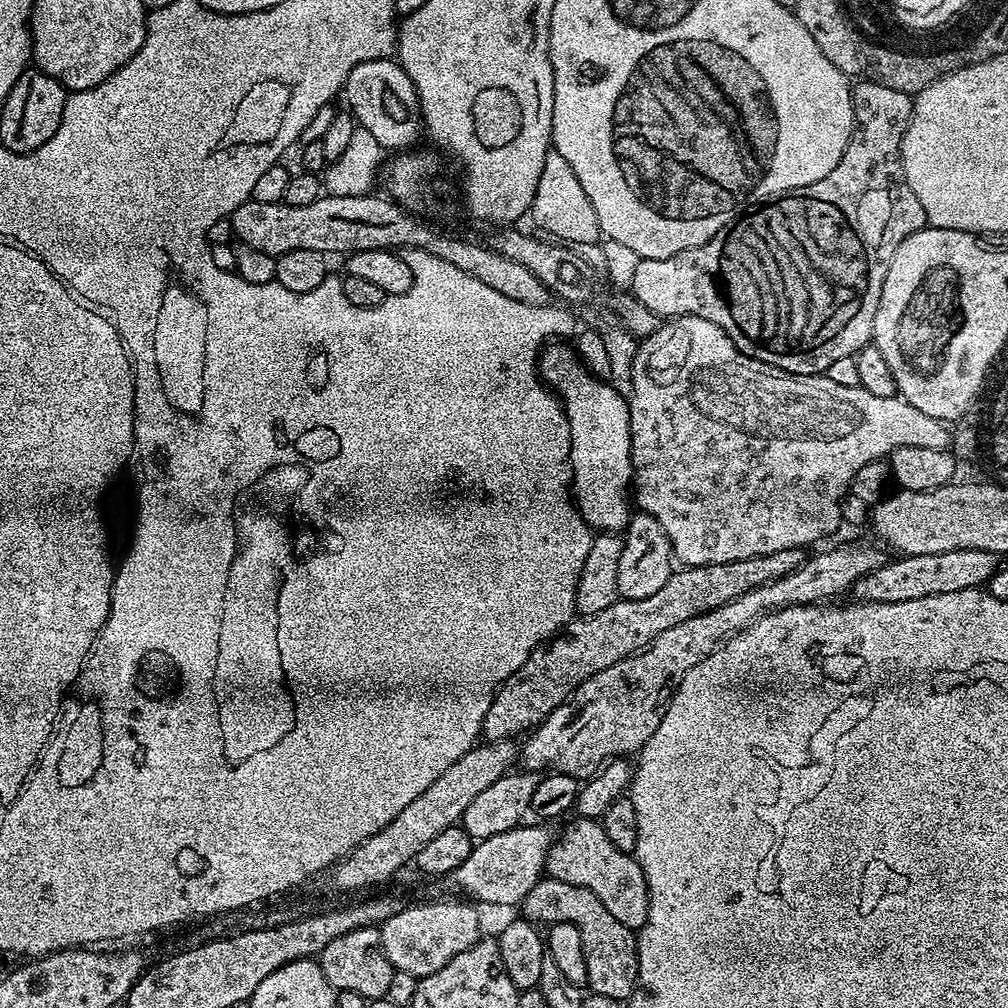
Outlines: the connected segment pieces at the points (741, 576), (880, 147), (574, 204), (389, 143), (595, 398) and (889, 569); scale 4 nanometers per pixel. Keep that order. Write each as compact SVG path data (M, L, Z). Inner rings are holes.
M791 548L738 562L685 567L673 571L666 583L655 594L650 594L650 598L618 598L606 606L606 610L598 610L598 614L577 615L564 625L559 634L541 642L530 658L526 658L526 662L522 662L522 666L518 666L514 675L499 688L490 710L486 710L484 721L480 723L483 739L510 740L519 737L519 732L524 734L535 729L555 708L565 703L575 688L586 682L586 678L598 674L598 670L606 670L606 666L614 666L614 662L622 662L622 658L641 652L647 644L654 642L654 638L658 638L658 634L678 626L678 622L686 622L703 612L726 606L726 602L734 602L734 598L766 586L772 580L786 578L801 568L805 559L805 549Z
M864 78L852 84L852 115L854 117L854 127L852 129L852 141L846 146L838 166L826 174L826 178L818 178L810 186L795 188L785 192L767 202L761 202L751 210L731 220L714 238L702 242L702 246L694 246L690 250L678 250L670 258L650 258L641 260L635 267L631 295L635 296L646 310L650 310L654 315L661 318L675 318L677 316L697 316L706 318L714 322L750 358L758 358L770 366L778 366L790 374L802 374L803 376L818 376L827 373L828 367L835 360L850 358L861 352L867 344L872 343L872 331L874 330L874 314L878 310L878 302L882 294L882 282L886 278L886 270L890 266L890 258L894 258L894 250L910 234L922 230L928 224L926 214L922 210L922 202L914 198L914 190L904 180L904 167L900 157L900 147L902 138L908 129L908 123L912 117L913 97L899 90L892 90L888 86L876 84L875 81Z
M555 150L546 154L545 165L538 180L538 190L530 209L530 218L546 231L543 233L566 244L599 243L602 236L590 198L586 197L586 192L579 185L574 170L570 168L570 162L566 162L566 158L562 158L562 154Z
M395 59L371 60L356 64L344 80L342 100L345 100L347 111L352 113L357 125L370 130L384 150L408 150L419 136L422 136L422 121L420 118L420 103L412 79L402 70L402 66Z
M549 342L538 353L538 375L562 401L570 422L570 466L572 467L571 495L576 511L588 527L600 534L620 534L628 526L632 486L632 439L628 398L618 394L607 379L597 376L581 359L575 347L564 342Z
M946 550L946 554L914 554L913 556L900 554L889 559L888 563L878 570L858 578L850 589L850 596L856 602L862 600L866 602L914 602L914 598L930 598L930 594L954 594L987 585L992 575L1001 566L1001 553L990 550Z

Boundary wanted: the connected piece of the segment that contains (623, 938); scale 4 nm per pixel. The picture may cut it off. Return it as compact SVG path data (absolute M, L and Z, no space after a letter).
M541 878L526 894L522 901L523 919L535 922L540 926L551 926L558 922L570 922L578 926L582 934L582 950L586 954L588 984L597 996L614 998L626 1002L636 989L638 978L638 950L636 949L637 933L622 926L606 906L590 890L582 886L570 886L570 882L558 882L551 878Z

